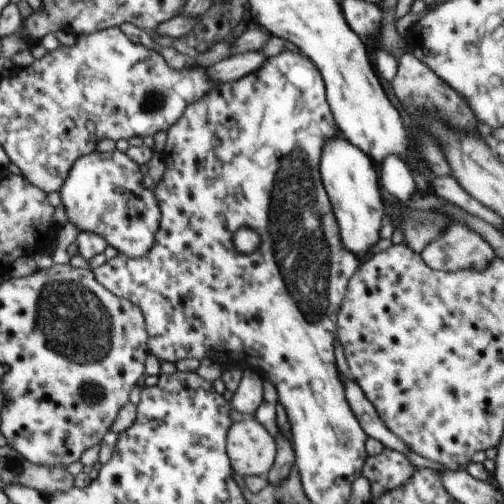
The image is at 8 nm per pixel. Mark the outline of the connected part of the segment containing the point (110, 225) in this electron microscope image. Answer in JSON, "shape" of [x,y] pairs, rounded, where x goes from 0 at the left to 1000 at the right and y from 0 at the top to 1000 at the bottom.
{"shape":[[[196,302],[155,313],[117,379],[131,433],[159,458],[202,468],[212,484],[250,510],[288,508],[306,486],[319,423],[302,377],[280,365],[274,325],[248,304]]]}

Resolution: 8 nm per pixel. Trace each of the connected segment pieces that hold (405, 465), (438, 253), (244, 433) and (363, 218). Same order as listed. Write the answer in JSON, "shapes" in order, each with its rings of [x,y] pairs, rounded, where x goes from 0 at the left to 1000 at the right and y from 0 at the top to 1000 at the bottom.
{"shapes":[[[[764,887],[750,903],[730,903],[720,923],[720,944],[734,954],[736,996],[762,976],[804,960],[823,931],[802,899]]],[[[881,425],[887,431],[887,452],[877,460],[877,466],[849,484],[835,502],[837,518],[859,536],[909,538],[919,534],[940,534],[956,538],[984,510],[980,496],[970,484],[944,460],[937,458],[919,442],[905,440],[899,433]]],[[[506,829],[464,837],[446,893],[462,935],[476,944],[530,940],[548,907],[546,869]]],[[[659,272],[639,294],[633,333],[643,373],[651,381],[649,389],[661,429],[673,450],[673,468],[681,488],[690,498],[706,504],[706,508],[710,508],[710,500],[716,504],[734,500],[734,488],[744,486],[754,474],[750,460],[762,444],[766,429],[766,405],[758,391],[758,371],[752,365],[748,327],[726,306],[720,306],[710,294],[704,294],[679,272]]]]}

